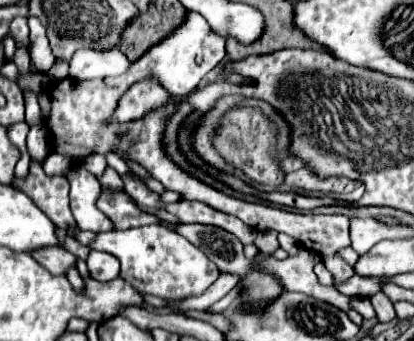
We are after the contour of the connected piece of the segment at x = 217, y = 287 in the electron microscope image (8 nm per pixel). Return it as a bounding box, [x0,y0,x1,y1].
[172,273,240,311]

